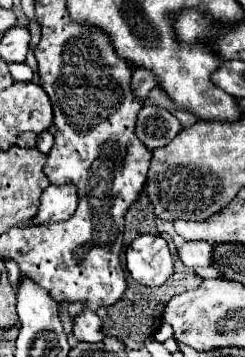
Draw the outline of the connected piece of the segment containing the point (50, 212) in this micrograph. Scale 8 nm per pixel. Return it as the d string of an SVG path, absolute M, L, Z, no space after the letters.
M50 184L42 198L40 198L40 210L34 218L34 222L44 224L44 222L60 222L68 220L78 206L78 192L74 184Z

